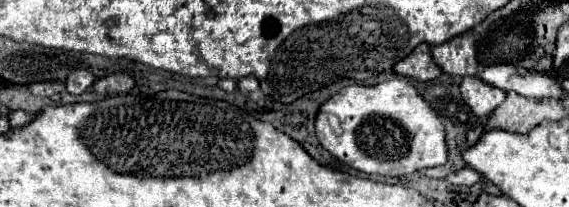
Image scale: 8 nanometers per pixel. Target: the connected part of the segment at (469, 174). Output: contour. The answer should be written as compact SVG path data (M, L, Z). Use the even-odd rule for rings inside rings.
M465 167L465 169L457 171L457 173L447 175L445 179L447 179L449 183L453 183L453 185L475 185L475 183L479 183L479 181L481 181L481 175L479 175L475 169Z

